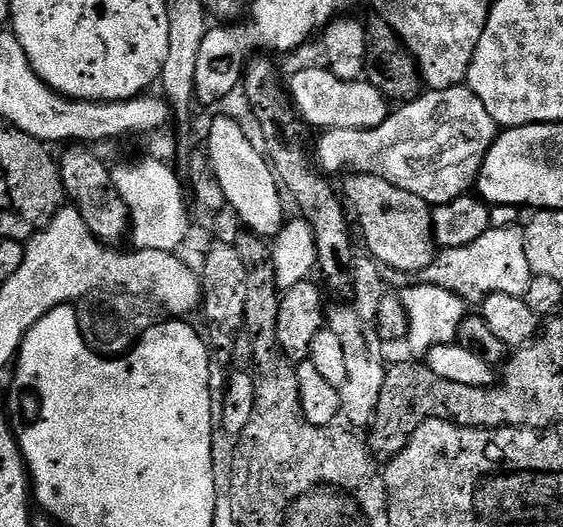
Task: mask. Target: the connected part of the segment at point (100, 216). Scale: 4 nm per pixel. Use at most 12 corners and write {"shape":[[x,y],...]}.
{"shape":[[89,146],[59,156],[68,203],[106,246],[130,235],[131,213]]}

